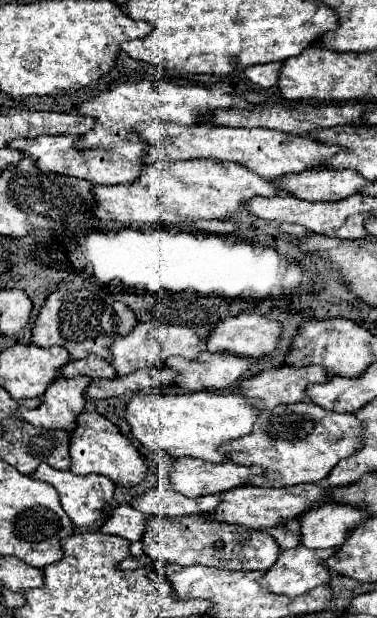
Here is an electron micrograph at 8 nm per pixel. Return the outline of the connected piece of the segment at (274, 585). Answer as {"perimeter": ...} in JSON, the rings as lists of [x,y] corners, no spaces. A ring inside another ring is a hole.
{"perimeter":[[[303,544],[291,550],[281,550],[279,560],[261,578],[261,584],[277,594],[287,594],[291,598],[303,596],[315,586],[329,582],[329,568],[325,568],[323,562],[335,552],[337,548],[311,550]]]}

